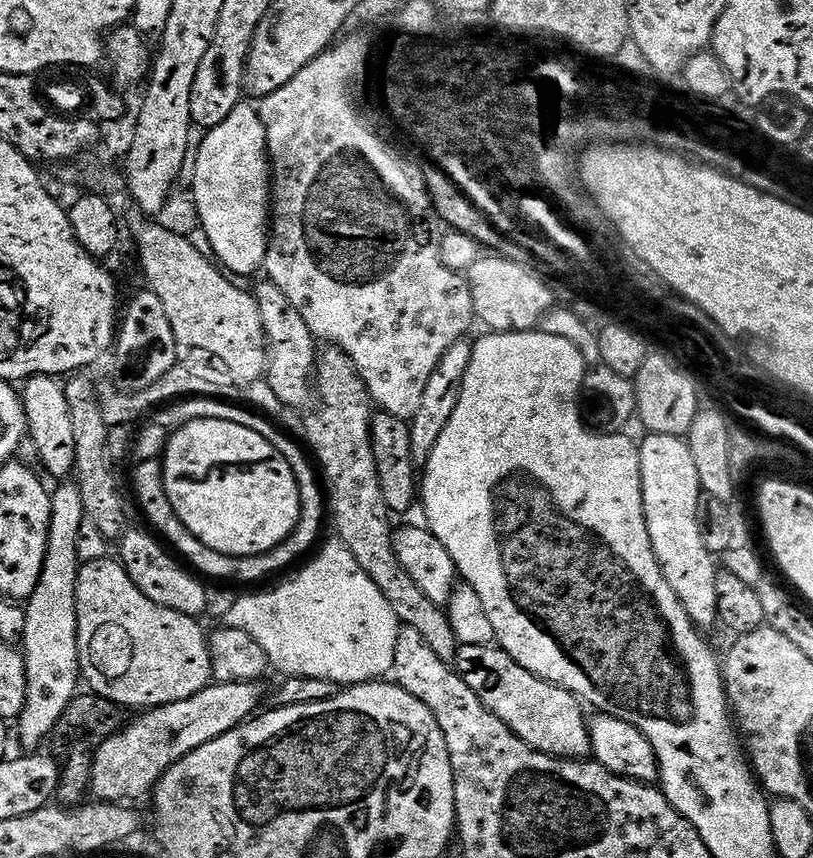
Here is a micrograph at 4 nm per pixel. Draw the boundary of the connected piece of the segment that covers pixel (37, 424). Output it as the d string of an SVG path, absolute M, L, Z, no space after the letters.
M32 376L23 381L22 403L28 419L26 436L38 446L39 467L45 468L56 482L67 481L76 470L76 451L74 425L70 423L70 405L66 402L63 383L54 376Z

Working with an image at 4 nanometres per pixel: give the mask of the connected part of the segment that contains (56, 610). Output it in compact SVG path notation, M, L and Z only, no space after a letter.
M64 482L60 489L52 492L52 513L50 514L50 530L46 558L42 566L42 574L38 578L38 586L33 596L26 601L26 630L22 637L22 655L26 674L26 698L24 709L18 717L20 724L21 749L36 750L43 740L47 741L58 725L58 720L71 702L78 695L76 683L81 683L80 651L78 650L78 614L76 613L76 583L81 563L78 560L78 526L86 519L82 506L82 494L79 487L72 482Z

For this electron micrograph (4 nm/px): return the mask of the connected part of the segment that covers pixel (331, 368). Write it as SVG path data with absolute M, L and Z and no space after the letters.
M335 346L325 349L314 369L314 388L318 400L320 396L320 405L316 412L309 414L304 424L304 436L308 439L310 452L312 447L311 455L322 473L330 524L336 527L335 535L350 550L350 554L354 554L358 566L370 574L370 582L374 582L374 586L386 594L386 602L390 602L401 625L418 630L438 658L455 661L458 641L448 621L447 611L422 594L411 571L400 561L396 544L392 541L392 524L388 521L390 513L382 498L378 466L374 462L372 449L372 395L368 393L364 379L358 374L347 352Z

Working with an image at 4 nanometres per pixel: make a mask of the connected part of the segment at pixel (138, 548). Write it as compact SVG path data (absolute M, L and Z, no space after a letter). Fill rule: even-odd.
M125 531L119 541L118 560L128 569L138 590L142 590L142 594L146 594L146 598L150 598L150 602L158 606L178 610L178 614L193 618L203 617L203 612L208 608L208 592L199 584L201 581L183 563L178 562L177 557L155 535L152 537L144 532L132 531Z

